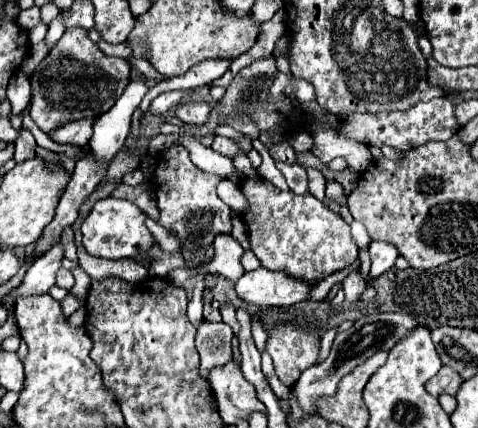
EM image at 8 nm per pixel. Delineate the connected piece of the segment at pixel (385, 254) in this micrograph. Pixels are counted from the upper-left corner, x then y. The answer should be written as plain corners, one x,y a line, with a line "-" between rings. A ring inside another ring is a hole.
372,242
370,244
370,258
372,258
370,276
378,278
386,270
390,270
398,256
400,256
400,252
396,250
396,246
392,246
388,242

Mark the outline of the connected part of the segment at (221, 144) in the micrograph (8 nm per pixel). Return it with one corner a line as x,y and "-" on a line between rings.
216,136
214,142
212,142
212,148
214,148
216,152
228,156
228,158
234,158
234,156
240,154
238,144
236,144
232,138
224,138
224,136

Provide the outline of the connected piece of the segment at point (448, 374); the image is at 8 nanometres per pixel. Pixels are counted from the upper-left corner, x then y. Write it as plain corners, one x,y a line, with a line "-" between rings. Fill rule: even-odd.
442,366
440,372
426,382
426,390
428,390
432,396
438,396
440,392
446,392
446,394
452,394
452,396
454,396
460,384
462,384
462,378
460,378
452,368

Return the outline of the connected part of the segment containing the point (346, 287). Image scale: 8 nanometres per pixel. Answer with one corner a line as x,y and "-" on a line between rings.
354,270
350,272
344,280
342,280
342,290
346,294
346,302
356,302
360,298
360,294
364,292
366,288
366,282
360,274
360,270

